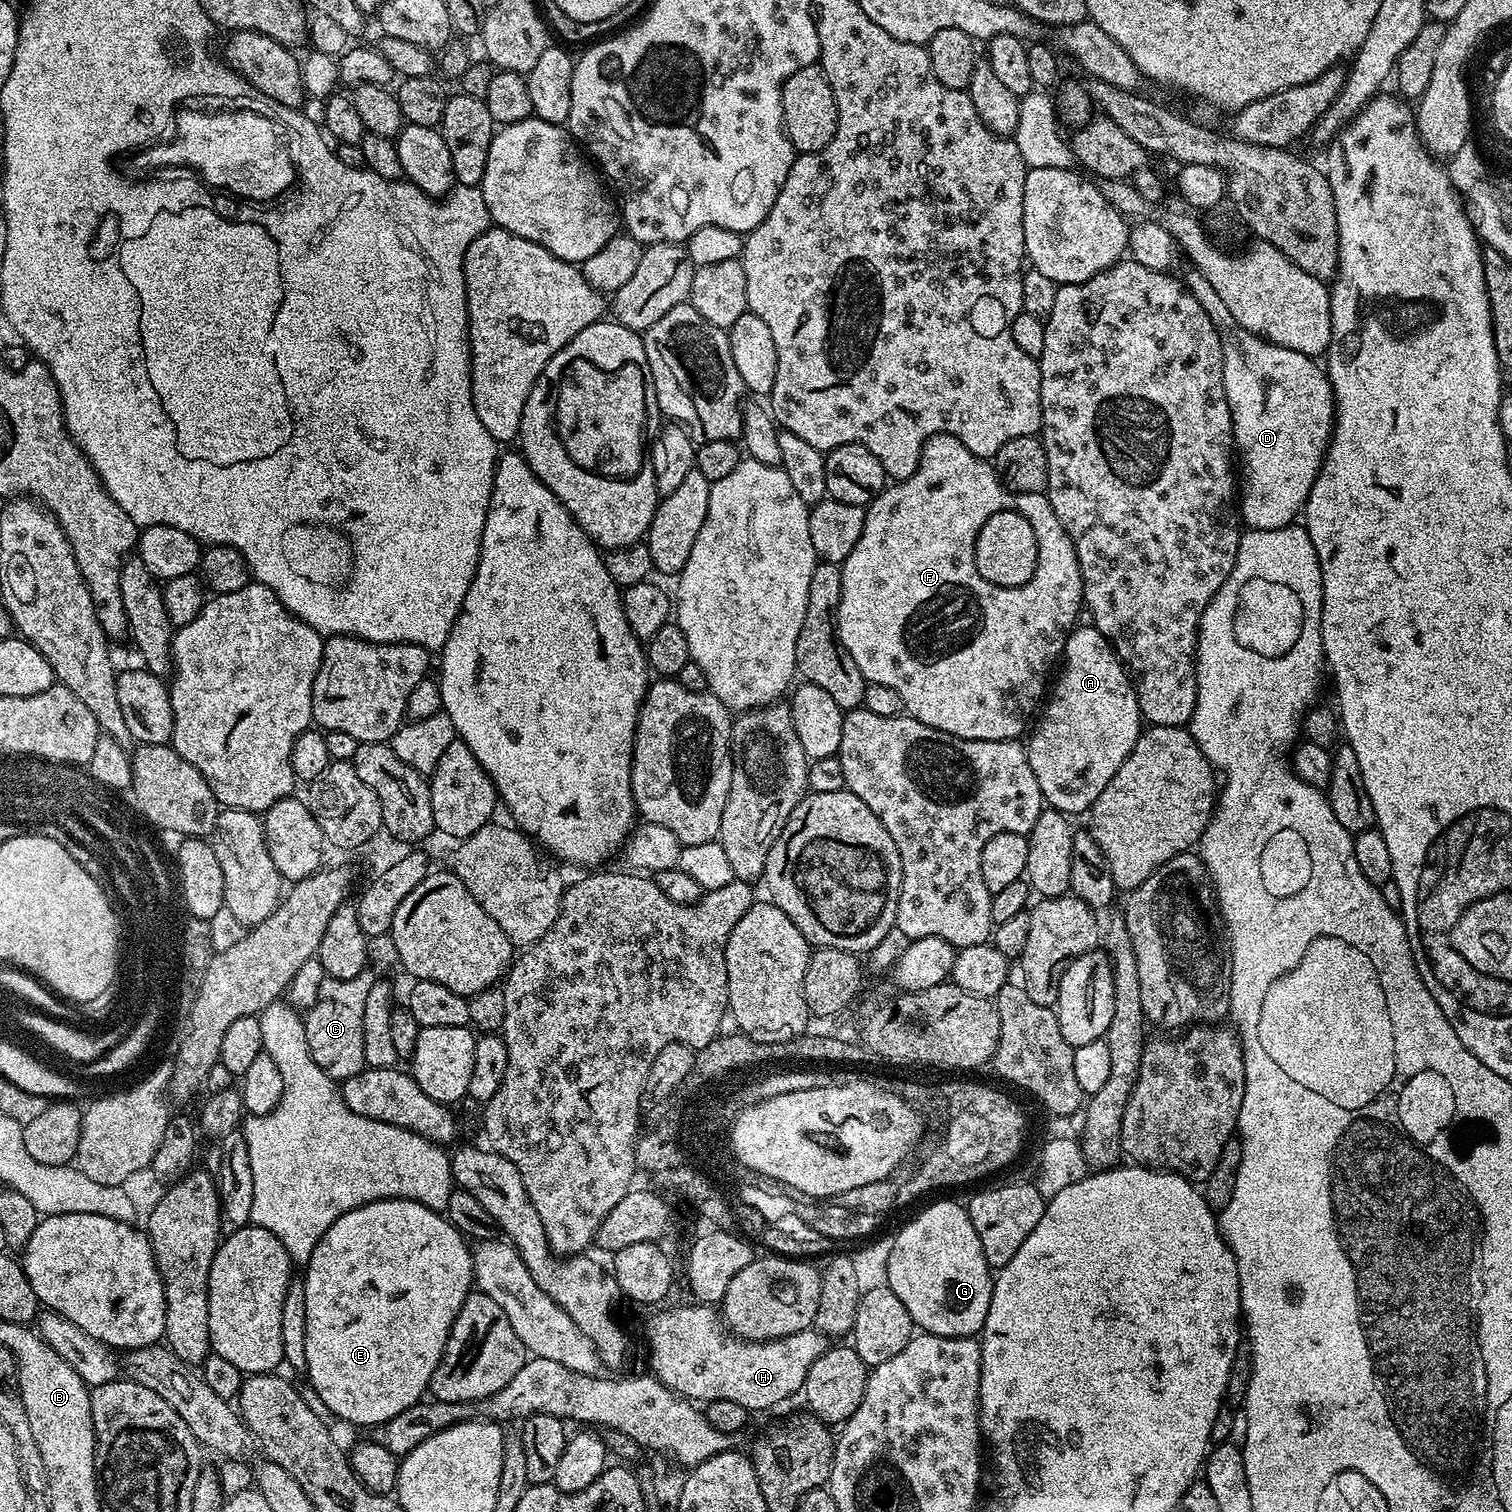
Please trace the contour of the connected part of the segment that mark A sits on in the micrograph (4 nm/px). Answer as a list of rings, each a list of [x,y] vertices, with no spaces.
[[[1095,626],[1080,627],[1073,627],[1068,633],[1062,657],[1064,673],[1061,674],[1056,689],[1055,684],[1051,689],[1050,699],[1043,705],[1044,717],[1041,718],[1032,741],[1027,741],[1026,744],[1030,770],[1034,770],[1034,778],[1038,778],[1040,793],[1051,807],[1065,814],[1087,813],[1091,809],[1098,794],[1106,790],[1110,778],[1118,774],[1118,766],[1122,766],[1130,750],[1134,750],[1134,742],[1142,731],[1142,717],[1136,689],[1132,687],[1132,676],[1117,656],[1112,641],[1105,638]]]

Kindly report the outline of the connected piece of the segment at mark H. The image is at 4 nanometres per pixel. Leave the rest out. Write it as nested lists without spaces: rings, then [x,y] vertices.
[[[688,1302],[685,1308],[668,1308],[665,1312],[656,1312],[648,1320],[644,1332],[648,1335],[648,1360],[652,1363],[651,1375],[660,1380],[672,1392],[681,1398],[693,1402],[709,1402],[726,1399],[738,1402],[756,1414],[763,1408],[772,1408],[792,1395],[799,1393],[806,1382],[806,1374],[818,1358],[830,1347],[829,1337],[817,1332],[815,1327],[808,1327],[800,1333],[780,1337],[777,1340],[743,1340],[730,1334],[722,1323],[715,1307],[707,1304]]]

